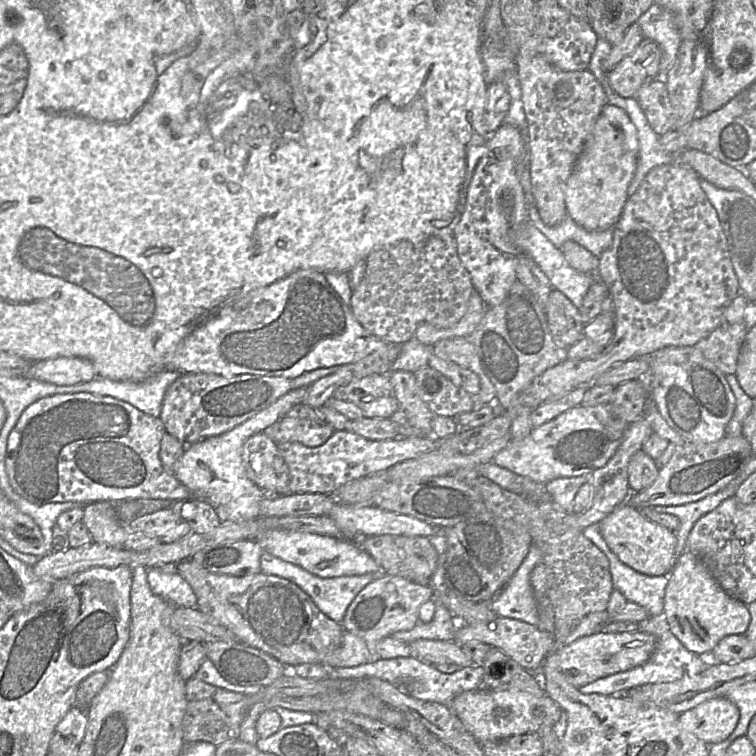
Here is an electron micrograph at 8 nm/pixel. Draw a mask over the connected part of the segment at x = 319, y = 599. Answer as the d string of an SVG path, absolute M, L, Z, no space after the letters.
M263 552L260 558L261 572L269 575L279 576L290 580L307 593L317 607L330 619L342 623L346 611L355 597L375 578L376 575L367 573L355 576L340 576L332 578L321 578L291 562Z

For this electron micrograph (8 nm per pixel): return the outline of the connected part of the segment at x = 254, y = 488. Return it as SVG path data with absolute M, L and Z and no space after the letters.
M308 386L292 389L265 409L232 429L186 445L185 451L173 468L173 474L191 492L192 498L210 503L221 521L244 521L260 516L260 503L267 493L250 480L242 460L245 441L277 422L297 404L303 403Z

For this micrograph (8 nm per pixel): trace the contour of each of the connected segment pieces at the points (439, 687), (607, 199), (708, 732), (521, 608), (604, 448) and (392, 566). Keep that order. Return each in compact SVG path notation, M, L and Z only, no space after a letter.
M409 656L391 659L379 659L376 662L367 663L355 667L330 668L330 674L332 678L351 678L357 680L377 677L397 686L401 691L412 695L417 699L437 702L450 706L452 700L461 693L479 688L482 682L484 670L482 665L476 664L461 668L455 673L448 674L440 672L432 664L420 661L419 659Z
M607 104L567 180L565 203L568 215L588 230L613 228L629 198L628 188L637 168L638 155L636 127L624 110Z
M727 697L707 700L679 715L682 727L707 745L724 741L739 721L737 706Z
M531 546L526 559L508 584L490 601L492 610L499 617L517 619L537 626L538 615L530 574L539 563L541 563L541 552L535 546Z
M609 404L594 407L579 405L540 427L533 428L530 435L522 440L509 439L508 445L496 454L493 462L501 468L543 484L547 484L556 478L592 474L596 469L605 466L615 454L628 426L624 421L612 414Z
M383 534L364 537L359 544L375 559L382 574L400 576L414 583L428 584L438 567L440 555L431 540L424 536Z

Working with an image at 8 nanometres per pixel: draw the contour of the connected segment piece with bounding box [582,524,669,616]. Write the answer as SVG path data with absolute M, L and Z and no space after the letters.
M598 524L584 528L582 534L607 557L613 589L620 591L627 601L642 606L650 616L663 614L667 575L647 576L621 562L608 547Z

